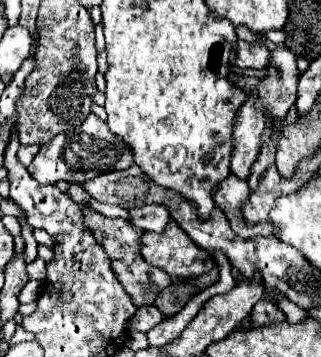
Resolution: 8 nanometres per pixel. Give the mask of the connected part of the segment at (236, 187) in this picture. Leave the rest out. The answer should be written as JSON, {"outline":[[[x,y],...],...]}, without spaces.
{"outline":[[[233,172],[221,180],[215,188],[215,202],[223,208],[223,212],[229,216],[229,224],[235,234],[241,238],[255,238],[255,236],[275,236],[275,228],[271,222],[261,222],[257,226],[247,226],[241,214],[243,204],[247,202],[249,186],[245,180],[239,180]]]}

